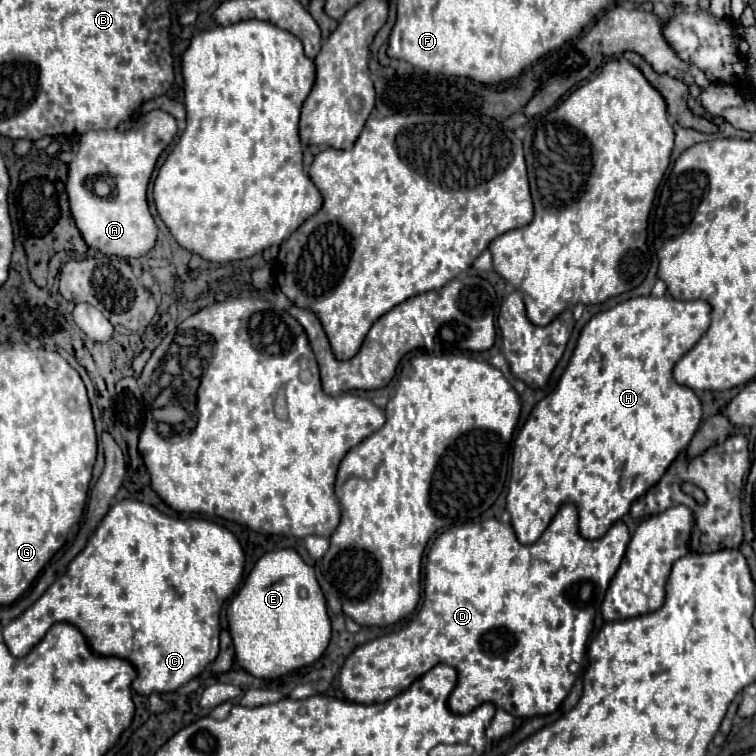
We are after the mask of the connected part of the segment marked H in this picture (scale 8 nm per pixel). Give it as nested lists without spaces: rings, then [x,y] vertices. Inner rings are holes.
[[[671,296],[631,298],[587,322],[555,392],[537,402],[513,444],[507,510],[521,544],[533,544],[565,502],[573,502],[579,510],[581,536],[601,538],[641,494],[659,482],[679,452],[687,448],[701,422],[699,398],[691,388],[677,384],[671,370],[697,344],[709,324],[711,306],[705,300],[681,302]]]

